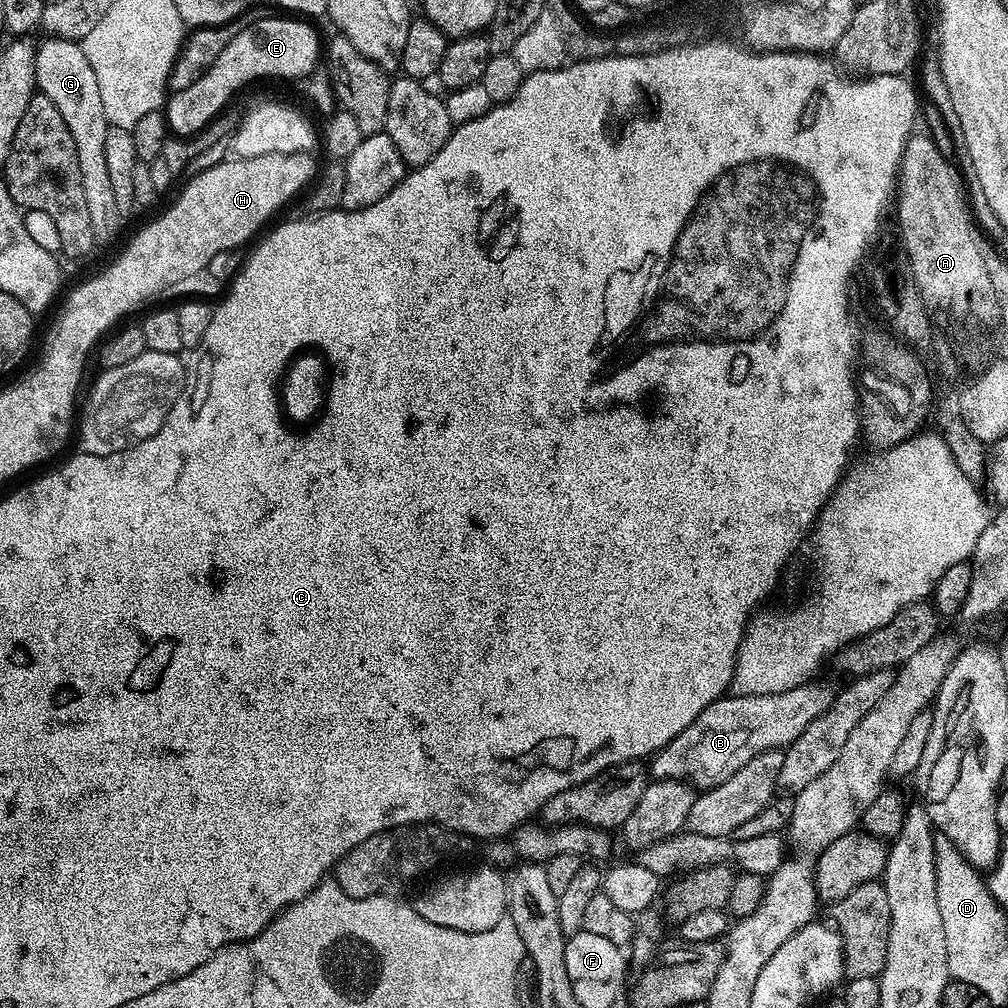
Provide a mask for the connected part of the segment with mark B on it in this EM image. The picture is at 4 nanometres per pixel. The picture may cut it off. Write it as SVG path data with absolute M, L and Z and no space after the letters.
M817 682L799 684L794 690L778 694L754 694L753 696L725 695L706 706L678 738L655 753L650 760L650 772L658 780L683 780L703 790L713 788L730 778L750 758L763 752L783 750L792 744L836 701L833 689L823 688Z

